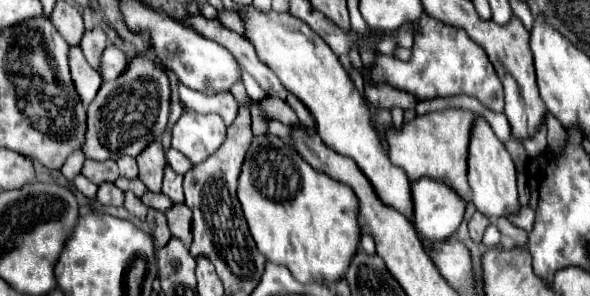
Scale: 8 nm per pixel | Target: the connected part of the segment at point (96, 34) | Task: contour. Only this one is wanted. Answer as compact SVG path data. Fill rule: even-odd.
M94 28L92 32L86 32L84 38L82 38L82 44L80 44L80 48L82 48L88 64L98 74L100 74L100 52L106 48L106 44L108 44L108 38L106 38L106 34L104 34L102 28Z

